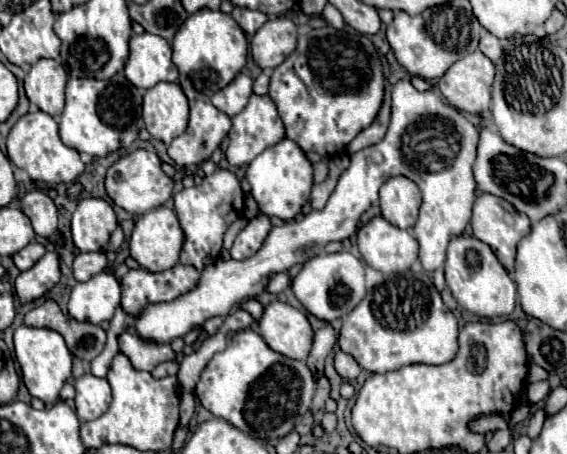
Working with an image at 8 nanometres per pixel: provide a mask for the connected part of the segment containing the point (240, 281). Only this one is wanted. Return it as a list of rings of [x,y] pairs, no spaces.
[[[400,79],[392,87],[392,117],[384,139],[350,155],[350,165],[340,175],[324,209],[310,211],[302,221],[272,227],[264,245],[244,261],[218,259],[208,265],[198,287],[190,293],[168,303],[148,305],[142,315],[134,319],[138,335],[158,343],[170,343],[174,337],[184,337],[192,327],[202,327],[202,323],[214,315],[226,317],[232,307],[264,293],[266,281],[274,273],[286,271],[296,263],[304,263],[320,255],[330,241],[350,237],[358,229],[358,221],[368,205],[378,201],[380,185],[396,175],[412,179],[422,191],[424,201],[412,231],[420,243],[420,263],[424,271],[434,273],[446,261],[450,239],[454,235],[462,235],[470,223],[472,203],[476,199],[472,165],[476,161],[478,141],[480,131],[464,113],[448,107],[440,95],[432,91],[420,93],[408,79]]]

